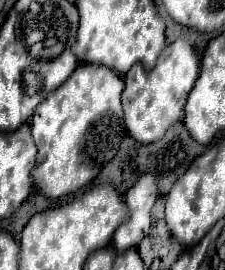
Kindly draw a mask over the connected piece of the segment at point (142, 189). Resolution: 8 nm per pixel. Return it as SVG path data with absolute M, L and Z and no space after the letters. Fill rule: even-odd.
M144 174L124 196L128 206L128 222L124 222L114 232L114 250L130 250L140 244L140 240L148 234L152 224L152 206L158 198L156 178L152 174Z

